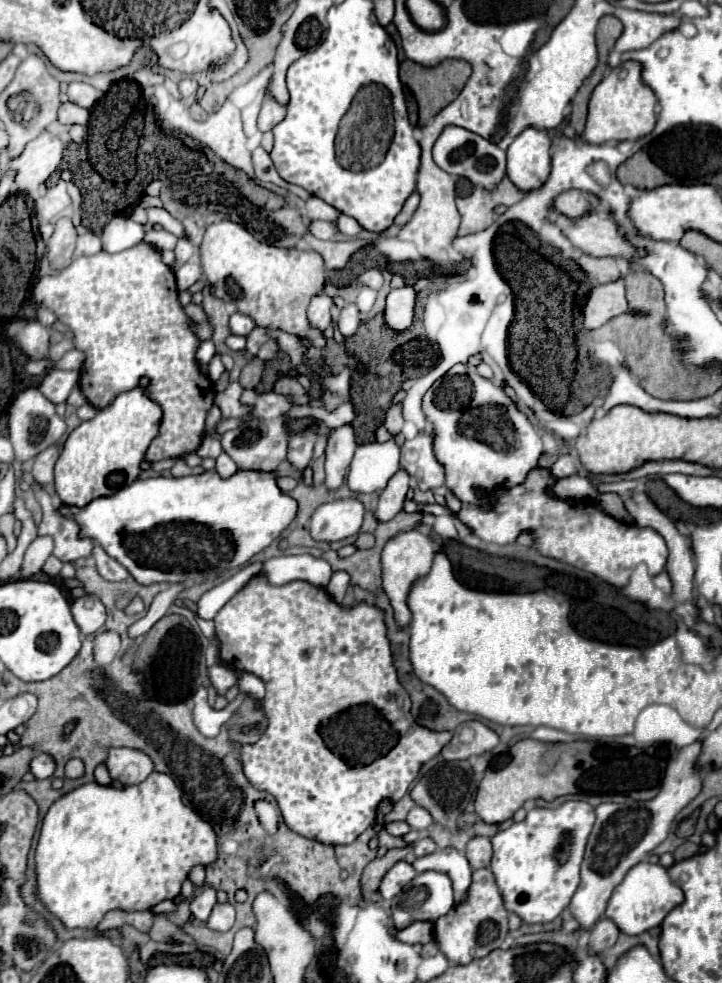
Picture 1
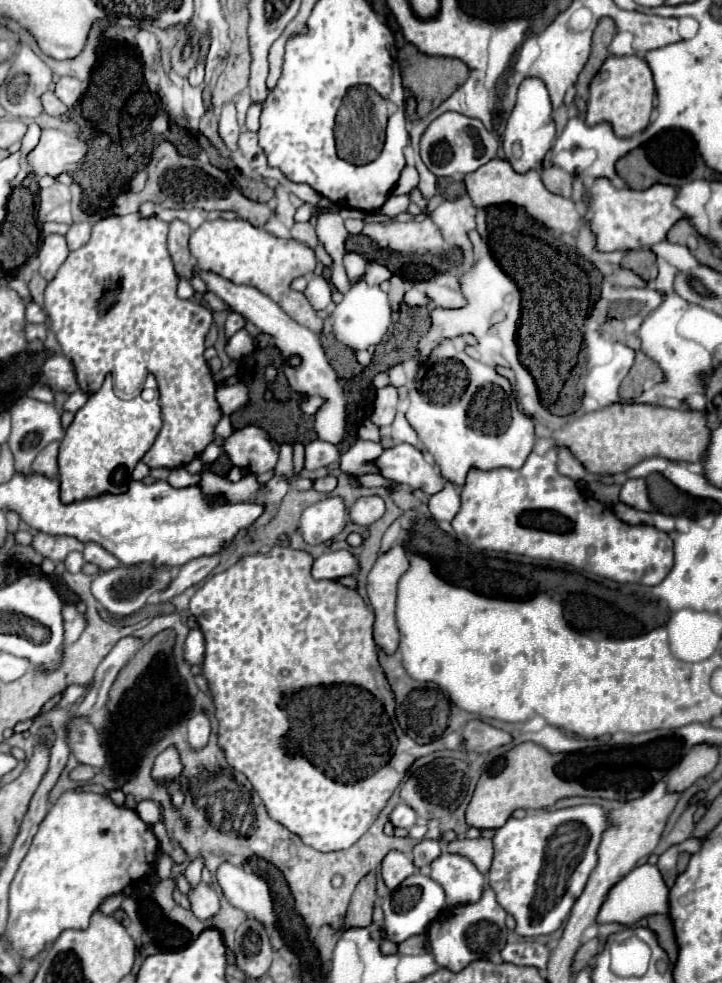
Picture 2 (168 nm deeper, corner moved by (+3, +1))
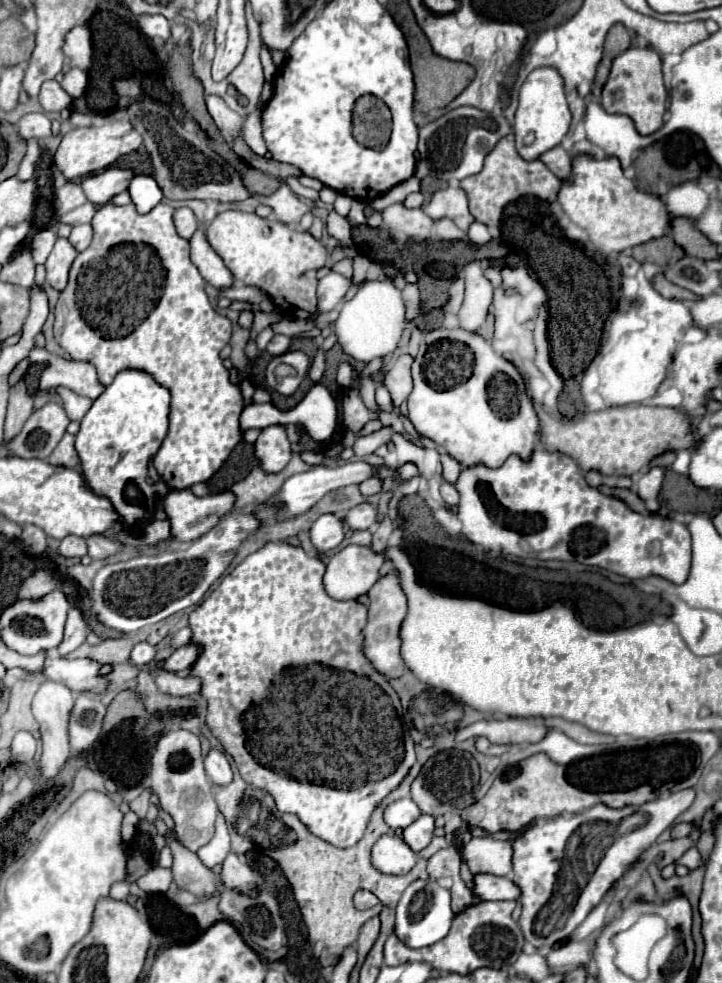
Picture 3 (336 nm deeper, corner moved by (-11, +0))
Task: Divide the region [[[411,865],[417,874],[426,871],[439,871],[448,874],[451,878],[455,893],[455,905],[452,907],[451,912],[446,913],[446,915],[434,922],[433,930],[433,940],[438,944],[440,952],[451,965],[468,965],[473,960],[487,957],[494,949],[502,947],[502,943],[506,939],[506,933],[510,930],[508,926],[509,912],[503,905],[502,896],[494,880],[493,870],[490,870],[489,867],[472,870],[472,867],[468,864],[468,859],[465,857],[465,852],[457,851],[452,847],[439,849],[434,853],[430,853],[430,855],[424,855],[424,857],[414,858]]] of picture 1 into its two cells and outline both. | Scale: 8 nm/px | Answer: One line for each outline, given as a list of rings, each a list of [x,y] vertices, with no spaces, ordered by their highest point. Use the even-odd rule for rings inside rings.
[[[447,847],[430,853],[430,855],[424,855],[424,857],[414,858],[411,865],[417,874],[426,871],[439,871],[448,874],[452,881],[455,902],[460,902],[466,896],[473,870],[468,864],[465,852]]]
[[[482,867],[473,870],[466,896],[460,902],[455,902],[451,912],[434,922],[433,940],[451,965],[468,965],[502,947],[506,933],[510,930],[508,918],[509,912],[503,905],[493,870]]]

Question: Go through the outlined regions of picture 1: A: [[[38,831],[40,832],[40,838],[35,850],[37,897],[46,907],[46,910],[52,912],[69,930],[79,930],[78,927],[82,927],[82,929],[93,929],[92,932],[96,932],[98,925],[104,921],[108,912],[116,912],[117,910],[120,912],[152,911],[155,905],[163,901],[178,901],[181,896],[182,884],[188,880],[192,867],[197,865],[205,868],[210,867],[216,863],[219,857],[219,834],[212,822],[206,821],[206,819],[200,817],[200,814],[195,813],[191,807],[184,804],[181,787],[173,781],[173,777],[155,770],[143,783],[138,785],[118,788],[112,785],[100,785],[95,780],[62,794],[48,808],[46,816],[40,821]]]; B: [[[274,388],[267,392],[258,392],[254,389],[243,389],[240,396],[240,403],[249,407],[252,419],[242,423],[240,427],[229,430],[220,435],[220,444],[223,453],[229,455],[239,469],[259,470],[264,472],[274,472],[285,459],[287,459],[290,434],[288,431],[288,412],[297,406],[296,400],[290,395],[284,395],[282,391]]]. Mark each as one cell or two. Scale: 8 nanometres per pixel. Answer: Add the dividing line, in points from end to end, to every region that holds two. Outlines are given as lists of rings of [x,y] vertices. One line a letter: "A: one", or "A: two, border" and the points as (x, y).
A: one
B: one

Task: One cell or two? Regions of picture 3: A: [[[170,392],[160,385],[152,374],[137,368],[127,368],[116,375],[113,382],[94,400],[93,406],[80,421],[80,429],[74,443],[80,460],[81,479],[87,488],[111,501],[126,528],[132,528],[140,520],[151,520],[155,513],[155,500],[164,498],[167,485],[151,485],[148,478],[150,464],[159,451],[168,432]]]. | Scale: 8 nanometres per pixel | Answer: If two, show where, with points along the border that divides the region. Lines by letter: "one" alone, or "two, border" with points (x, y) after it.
A: one

